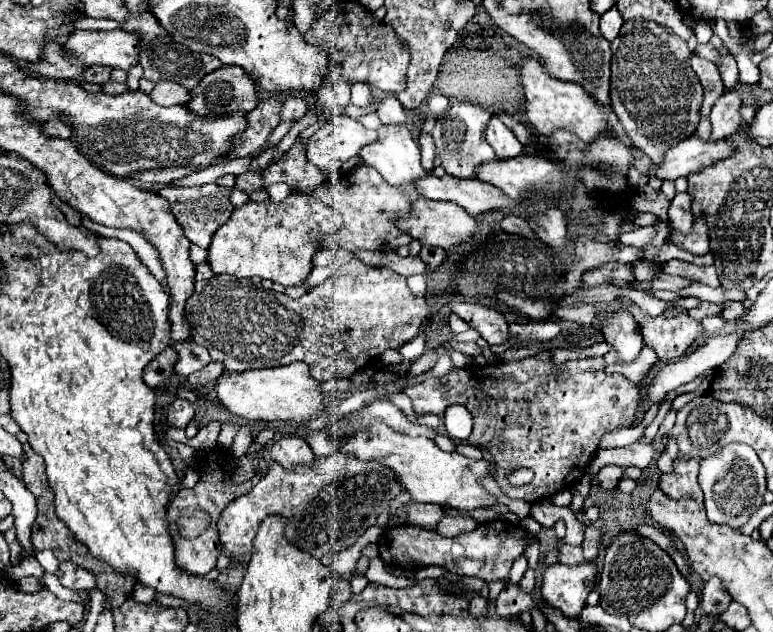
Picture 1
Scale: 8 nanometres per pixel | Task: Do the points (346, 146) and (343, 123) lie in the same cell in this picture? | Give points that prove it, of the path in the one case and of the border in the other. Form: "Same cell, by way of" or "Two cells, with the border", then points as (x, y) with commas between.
Same cell, by way of (348, 146)

